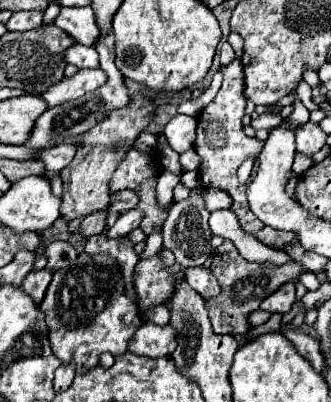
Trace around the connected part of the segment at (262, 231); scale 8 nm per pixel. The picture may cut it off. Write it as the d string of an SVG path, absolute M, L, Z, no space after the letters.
M232 60L228 66L222 66L222 74L224 74L224 82L220 92L216 94L216 98L200 112L198 116L198 138L194 144L194 150L200 156L200 178L204 186L212 186L218 190L224 190L230 194L232 202L232 212L238 216L238 222L242 226L242 230L250 236L254 236L258 242L268 244L272 248L282 250L288 244L298 242L298 234L296 232L284 232L284 230L276 230L270 226L264 226L250 210L248 200L246 200L245 186L238 184L236 178L236 170L240 168L240 164L250 158L256 156L262 150L262 142L256 138L248 138L242 130L242 116L244 116L244 108L246 108L246 98L244 98L244 72L240 68L240 60Z

